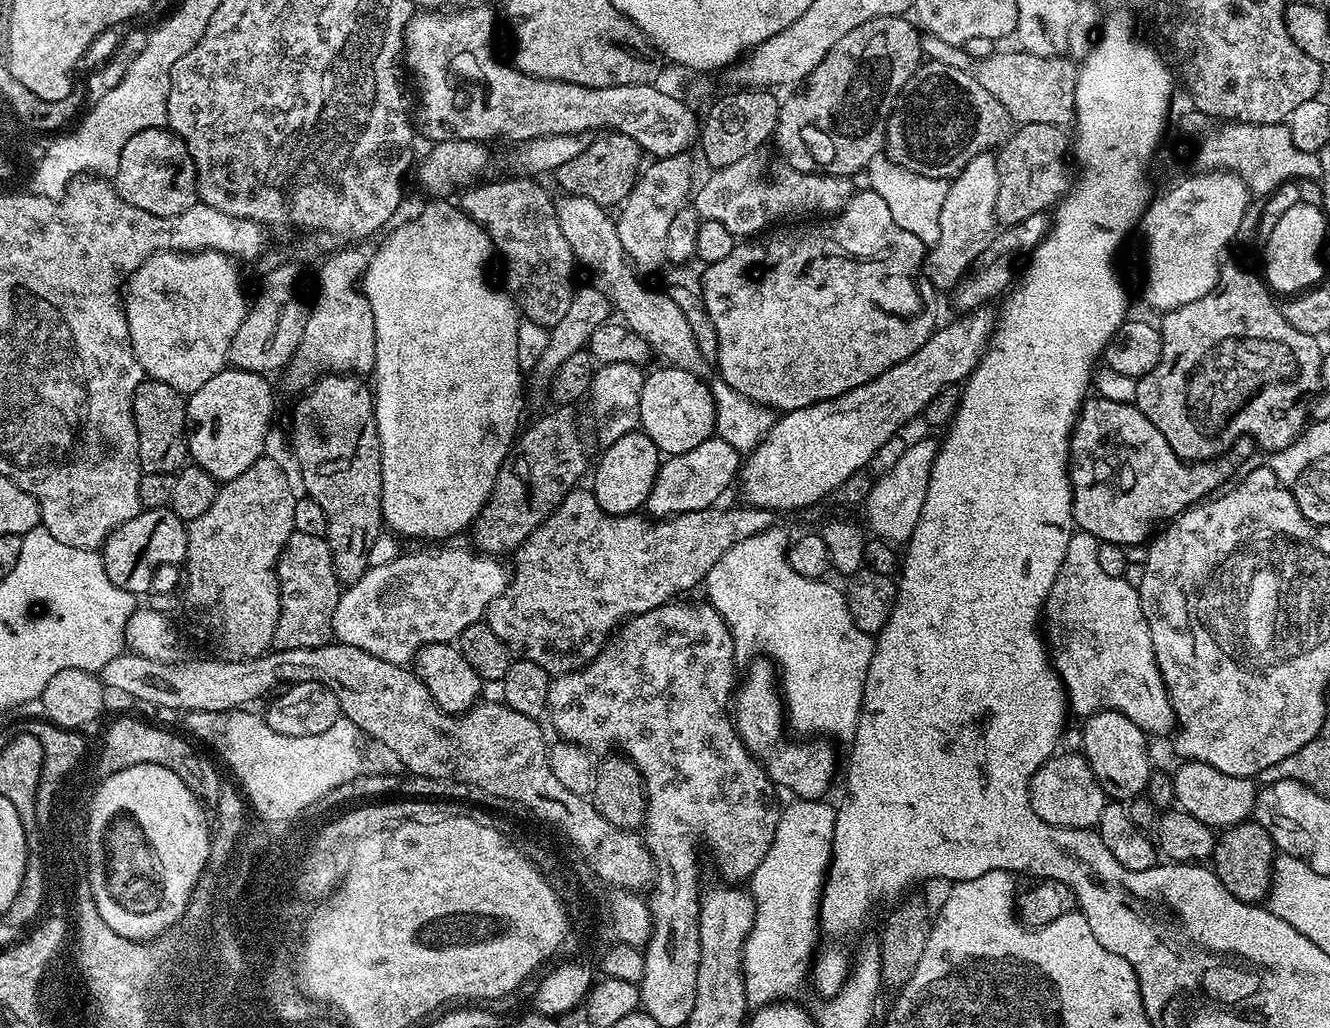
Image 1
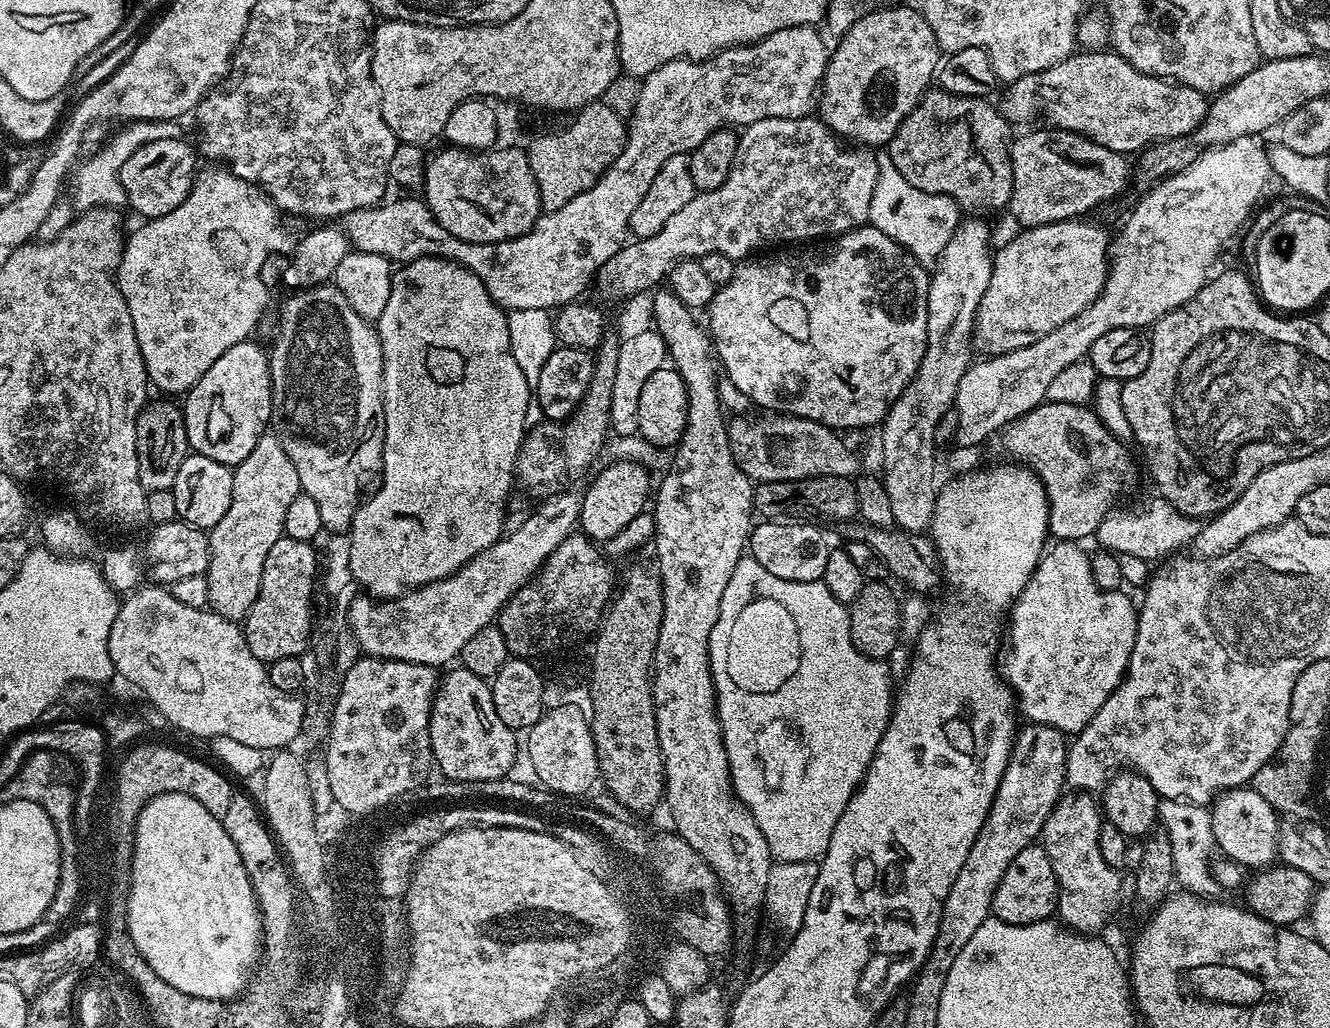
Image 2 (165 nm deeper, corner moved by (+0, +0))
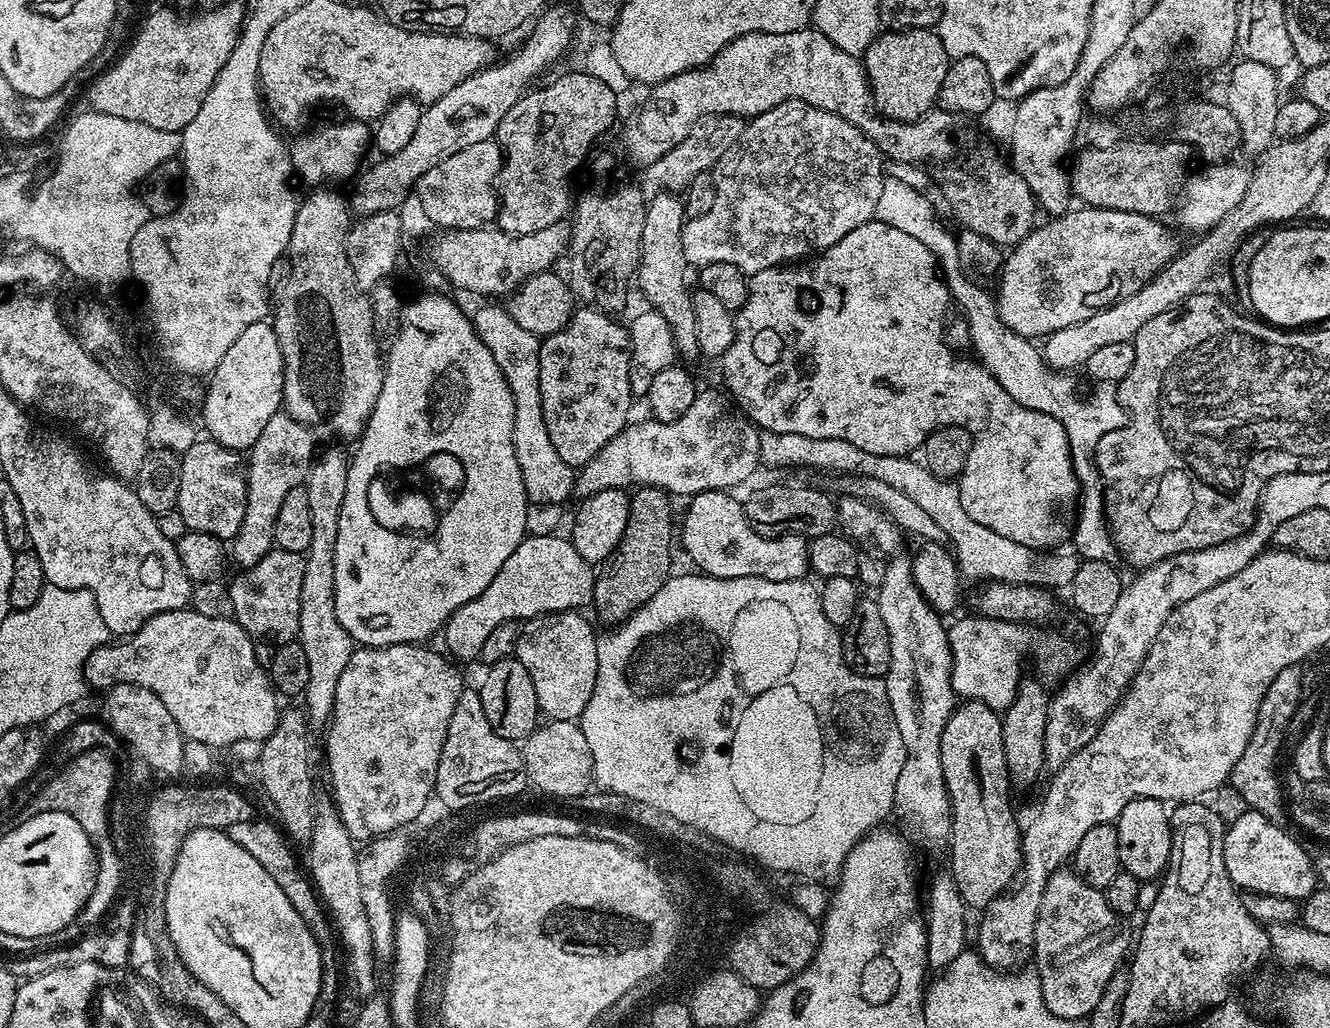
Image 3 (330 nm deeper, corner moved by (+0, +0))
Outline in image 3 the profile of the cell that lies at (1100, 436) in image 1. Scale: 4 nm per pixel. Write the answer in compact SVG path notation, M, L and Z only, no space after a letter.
M873 218L867 220L862 226L858 226L858 230L850 230L850 234L842 238L842 242L834 242L834 246L830 246L825 252L801 263L797 267L800 268L797 272L792 268L795 267L781 266L755 273L748 282L748 302L735 313L737 329L734 342L730 342L730 346L722 357L725 384L723 387L730 393L735 407L743 412L758 429L765 432L802 434L809 438L845 439L859 449L866 450L867 453L878 455L908 456L915 453L915 448L916 451L923 449L926 438L934 430L946 426L962 426L972 436L974 464L977 464L976 509L973 507L970 512L974 522L1033 550L1055 549L1057 547L1055 544L1064 536L1064 524L1056 517L1056 507L1059 504L1068 504L1071 500L1073 503L1080 491L1080 484L1076 481L1076 470L1072 465L1072 450L1066 430L1062 427L1055 429L1056 448L1036 448L1044 436L1044 423L1046 423L1044 413L1014 402L1014 398L1006 394L1002 386L998 386L998 382L984 369L979 360L975 358L956 360L957 353L953 351L946 339L950 293L936 260L932 257L931 250L922 246L918 238L910 238L910 234L905 234L902 230L894 230L894 226L886 226L886 222Z

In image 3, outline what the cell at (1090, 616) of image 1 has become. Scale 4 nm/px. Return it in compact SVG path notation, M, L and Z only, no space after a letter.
M981 614L973 615L964 616L961 620L954 621L948 628L948 641L952 655L952 690L957 697L964 700L977 700L997 710L1008 709L1016 697L1016 688L1022 679L1020 663L1023 662L1027 652L1036 659L1036 668L1041 672L1039 675L1045 681L1060 679L1063 681L1077 667L1075 646L1070 641L1063 640L1058 633L1048 632L1052 630L1037 630L1024 622L996 621Z

